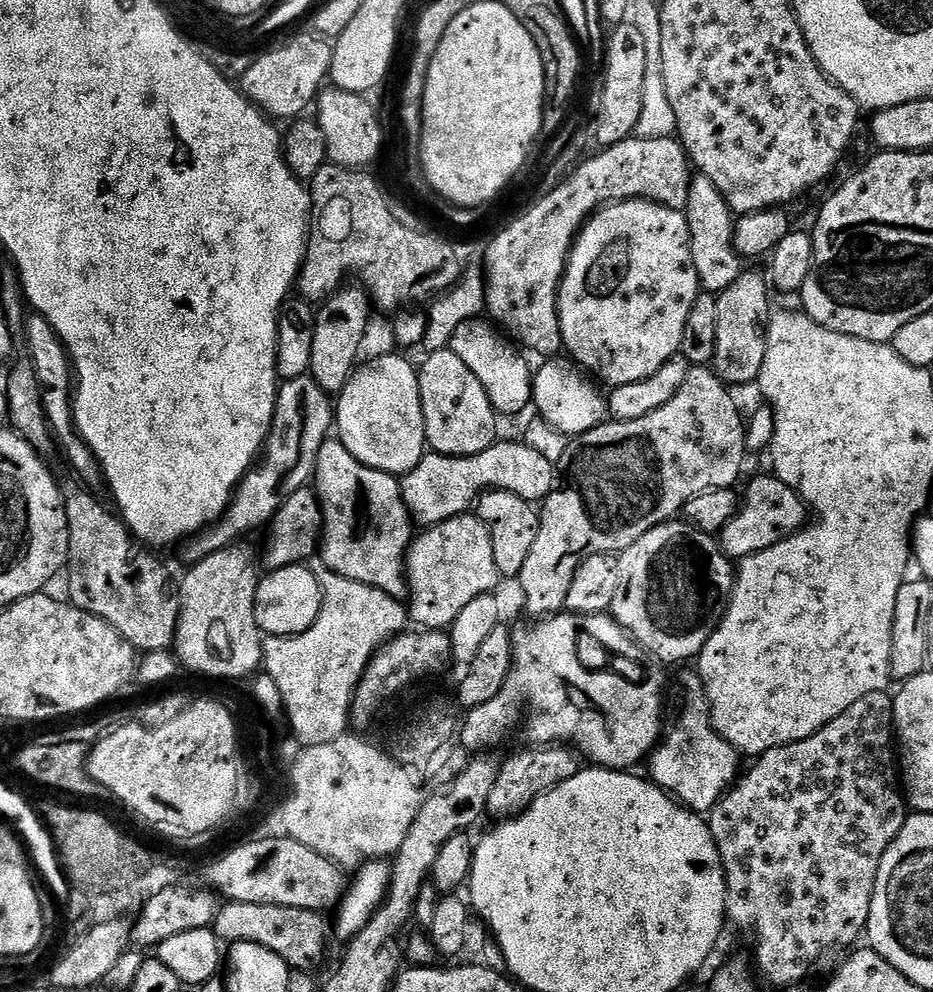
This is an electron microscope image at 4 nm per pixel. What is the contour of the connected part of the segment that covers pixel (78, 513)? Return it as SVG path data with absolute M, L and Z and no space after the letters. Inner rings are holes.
M79 487L63 489L70 530L66 561L66 572L69 572L67 599L77 608L114 626L137 653L171 649L180 617L180 598L174 580L172 584L167 570L156 557L159 555L141 544L109 505L108 509L99 504L88 493L91 491L87 487Z

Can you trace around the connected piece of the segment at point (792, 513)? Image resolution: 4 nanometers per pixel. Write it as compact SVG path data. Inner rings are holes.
M775 474L756 476L744 488L744 496L739 501L734 518L718 533L718 543L725 556L733 562L758 554L787 536L805 527L810 520L810 509L794 489L786 486Z

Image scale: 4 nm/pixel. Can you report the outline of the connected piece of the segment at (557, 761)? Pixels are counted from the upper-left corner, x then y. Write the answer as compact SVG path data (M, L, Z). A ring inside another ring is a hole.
M562 744L528 746L525 749L525 752L510 757L508 761L505 759L500 765L500 773L488 799L487 815L493 816L493 821L503 822L520 815L541 792L548 792L566 778L574 778L582 767L581 757L571 747Z

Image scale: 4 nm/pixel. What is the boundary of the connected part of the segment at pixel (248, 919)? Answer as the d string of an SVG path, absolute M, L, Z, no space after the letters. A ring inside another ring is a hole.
M230 900L219 905L214 921L216 937L225 945L238 942L254 942L274 950L288 963L288 967L298 972L312 972L324 960L330 941L330 924L319 912L290 906L274 906L258 902L238 902Z

